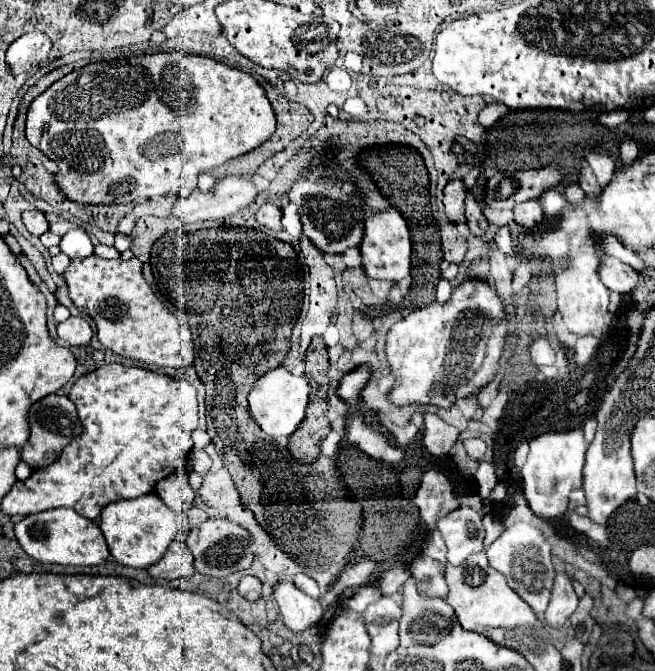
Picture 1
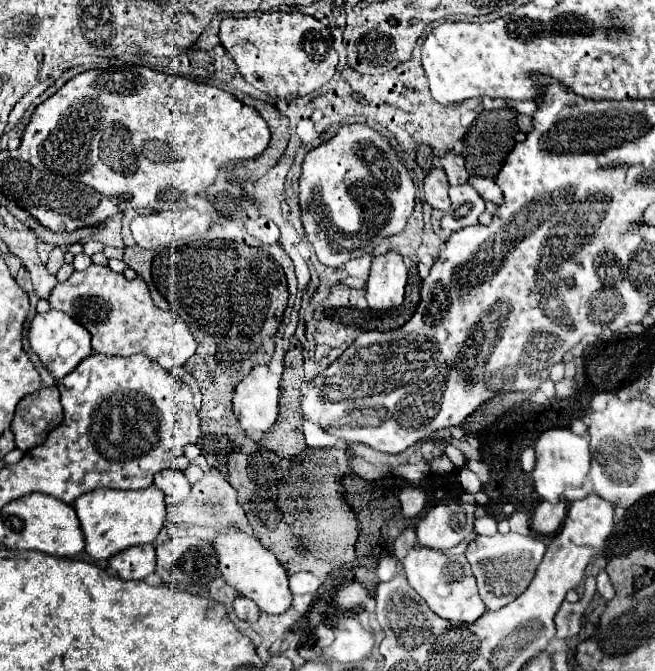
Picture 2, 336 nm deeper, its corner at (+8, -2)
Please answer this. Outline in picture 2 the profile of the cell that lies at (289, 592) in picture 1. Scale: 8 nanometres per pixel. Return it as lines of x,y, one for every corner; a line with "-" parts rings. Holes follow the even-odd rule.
230,528
226,532
220,532
214,540
212,546
216,548
218,556
218,570
226,578
230,586
234,586
242,596
248,596
254,600
262,612
268,614
284,614
292,608
292,592
288,588
288,576
282,564
276,560
276,556
262,548
260,540
256,536
244,534
236,528

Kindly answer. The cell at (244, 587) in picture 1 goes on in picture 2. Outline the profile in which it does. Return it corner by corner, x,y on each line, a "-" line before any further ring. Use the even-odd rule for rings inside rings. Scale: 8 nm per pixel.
236,596
234,598
234,612
240,620
248,622
248,624
254,624
260,616
260,608
256,606
256,602
252,602
250,598
246,596

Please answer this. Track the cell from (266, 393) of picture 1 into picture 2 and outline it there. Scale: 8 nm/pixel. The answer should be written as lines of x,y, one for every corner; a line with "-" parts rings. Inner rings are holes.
256,366
234,392
234,414
238,416
242,428
246,432
268,432
278,418
278,402
280,402
280,376
272,374
268,366

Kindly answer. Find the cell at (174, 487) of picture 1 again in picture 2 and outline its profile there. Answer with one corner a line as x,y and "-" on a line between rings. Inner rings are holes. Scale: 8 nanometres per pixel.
168,468
162,470
154,476
154,486
160,488
170,500
180,502
190,494
190,482
186,480
184,472
176,470
176,468

